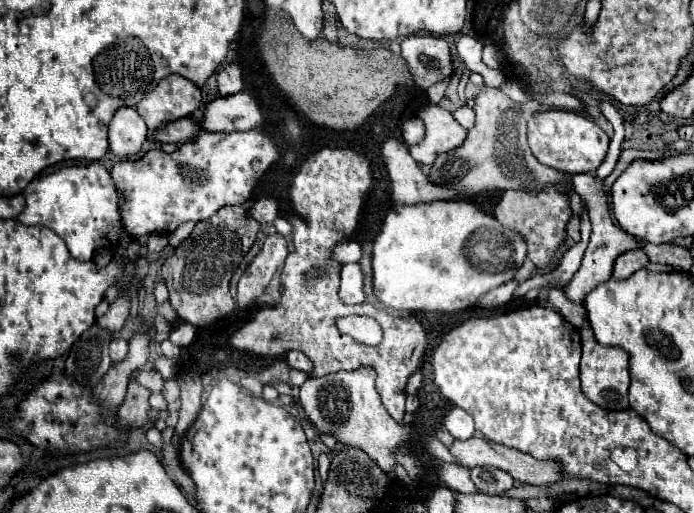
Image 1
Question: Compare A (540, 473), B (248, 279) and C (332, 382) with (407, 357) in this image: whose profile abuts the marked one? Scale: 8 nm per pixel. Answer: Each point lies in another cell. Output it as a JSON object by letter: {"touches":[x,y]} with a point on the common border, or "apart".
{"A":"apart","B":{"touches":[288,254]},"C":{"touches":[375,386]}}

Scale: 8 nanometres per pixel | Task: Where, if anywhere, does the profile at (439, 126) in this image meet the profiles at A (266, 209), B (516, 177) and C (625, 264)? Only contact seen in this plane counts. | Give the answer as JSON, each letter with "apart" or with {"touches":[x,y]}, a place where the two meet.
{"A":"apart","B":{"touches":[449,150]},"C":"apart"}

